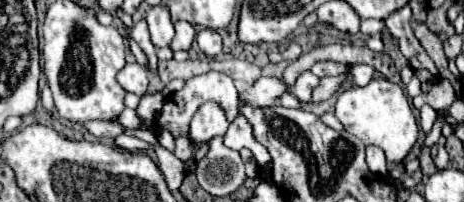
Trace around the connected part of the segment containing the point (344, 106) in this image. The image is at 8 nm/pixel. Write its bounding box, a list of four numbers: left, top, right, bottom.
[335,78,419,164]

